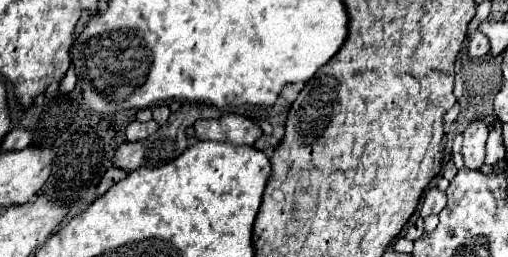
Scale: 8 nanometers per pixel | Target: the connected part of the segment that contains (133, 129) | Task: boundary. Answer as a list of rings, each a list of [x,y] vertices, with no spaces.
[[[151,119],[147,123],[141,123],[141,121],[133,121],[129,127],[127,127],[127,141],[143,141],[147,139],[151,133],[157,131],[157,121]]]

